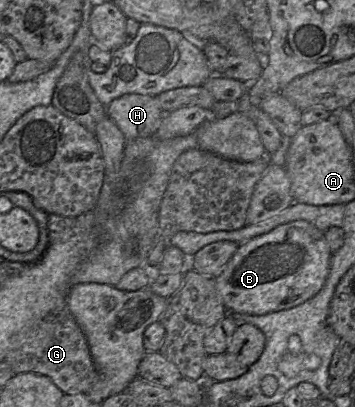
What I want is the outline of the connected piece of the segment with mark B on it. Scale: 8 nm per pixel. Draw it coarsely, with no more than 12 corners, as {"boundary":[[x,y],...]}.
{"boundary":[[289,222],[239,245],[215,277],[230,314],[322,289],[324,232]]}

